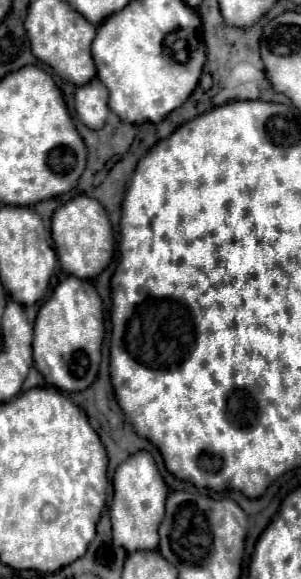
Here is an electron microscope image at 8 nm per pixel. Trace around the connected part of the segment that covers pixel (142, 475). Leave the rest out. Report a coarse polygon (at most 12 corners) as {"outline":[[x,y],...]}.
{"outline":[[149,451],[113,475],[113,545],[157,549],[167,485]]}

